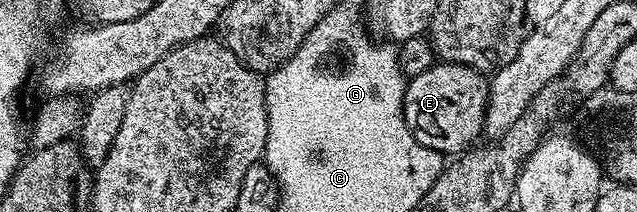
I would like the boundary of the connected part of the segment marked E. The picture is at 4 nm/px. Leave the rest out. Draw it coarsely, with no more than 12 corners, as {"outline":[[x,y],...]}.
{"outline":[[437,61],[407,79],[404,121],[459,156],[481,137],[489,79]]}

